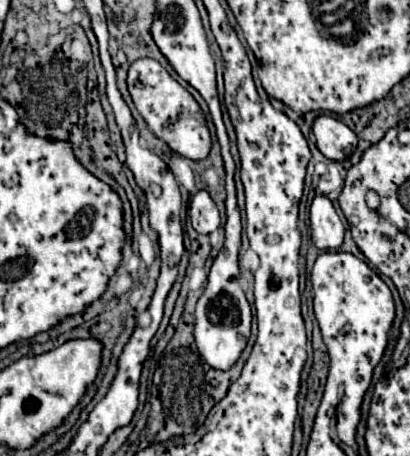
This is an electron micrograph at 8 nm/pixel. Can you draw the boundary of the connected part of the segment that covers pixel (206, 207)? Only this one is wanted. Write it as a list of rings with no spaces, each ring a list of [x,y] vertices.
[[[195,195],[189,207],[189,217],[197,233],[213,233],[219,227],[219,209],[209,195]]]

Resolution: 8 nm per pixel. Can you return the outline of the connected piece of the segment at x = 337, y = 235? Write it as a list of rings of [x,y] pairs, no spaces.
[[[317,195],[311,203],[311,241],[317,249],[339,249],[343,243],[345,227],[325,195]]]

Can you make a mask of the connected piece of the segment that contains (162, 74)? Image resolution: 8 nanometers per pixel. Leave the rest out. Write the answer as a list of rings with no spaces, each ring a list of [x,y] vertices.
[[[137,59],[131,63],[129,75],[127,75],[129,93],[133,97],[133,103],[141,117],[145,119],[147,127],[163,139],[175,153],[178,153],[193,161],[201,161],[211,151],[211,137],[207,129],[205,115],[199,107],[199,103],[193,99],[193,95],[183,89],[179,83],[163,69],[155,59]]]

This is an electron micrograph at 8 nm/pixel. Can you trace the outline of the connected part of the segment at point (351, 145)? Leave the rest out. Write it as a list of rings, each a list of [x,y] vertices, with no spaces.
[[[317,117],[313,123],[317,149],[331,161],[345,161],[357,147],[357,135],[339,119]]]

